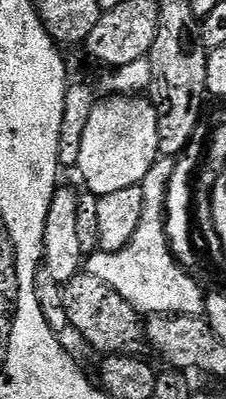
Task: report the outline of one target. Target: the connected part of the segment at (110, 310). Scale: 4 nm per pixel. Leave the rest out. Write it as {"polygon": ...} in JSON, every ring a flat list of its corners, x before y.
{"polygon":[[85,273,73,275,60,287,65,322,82,334,82,339,90,347,95,347,99,353,116,355,129,352,144,339,144,325,139,314,116,289,104,285,100,277,92,277]]}

